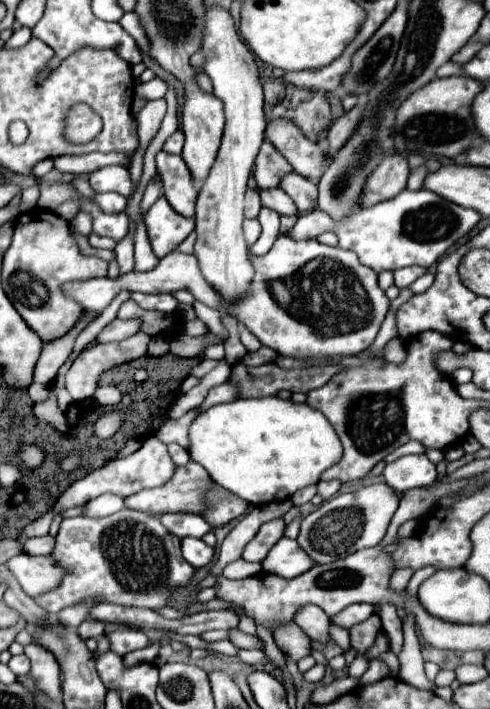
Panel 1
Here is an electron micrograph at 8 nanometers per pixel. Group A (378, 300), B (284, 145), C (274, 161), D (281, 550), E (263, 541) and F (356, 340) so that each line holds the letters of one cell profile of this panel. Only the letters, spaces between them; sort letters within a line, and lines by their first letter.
A F
B
C
D
E

